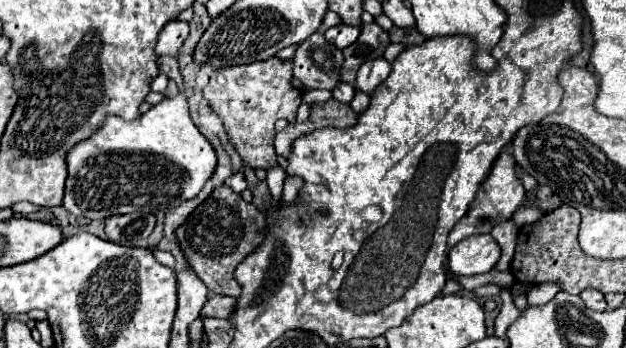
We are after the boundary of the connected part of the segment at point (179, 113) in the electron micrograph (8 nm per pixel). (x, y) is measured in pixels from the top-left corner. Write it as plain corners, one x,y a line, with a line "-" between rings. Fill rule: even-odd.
183,83
179,95
163,99
147,113
141,113
135,121
125,121
119,115
107,115
105,121
85,141
75,143
67,153
67,181
63,207
87,219
107,219
123,213
163,213
169,207
181,205
199,193
205,181
213,175
217,159
211,143
199,133
189,117
189,107
183,95

